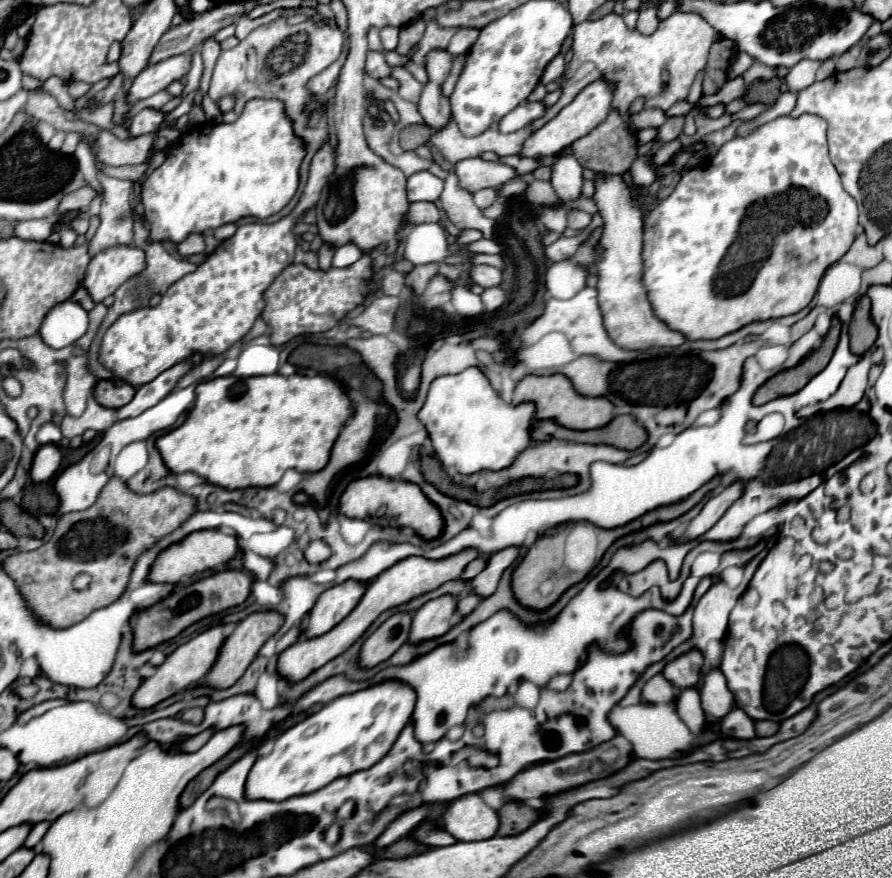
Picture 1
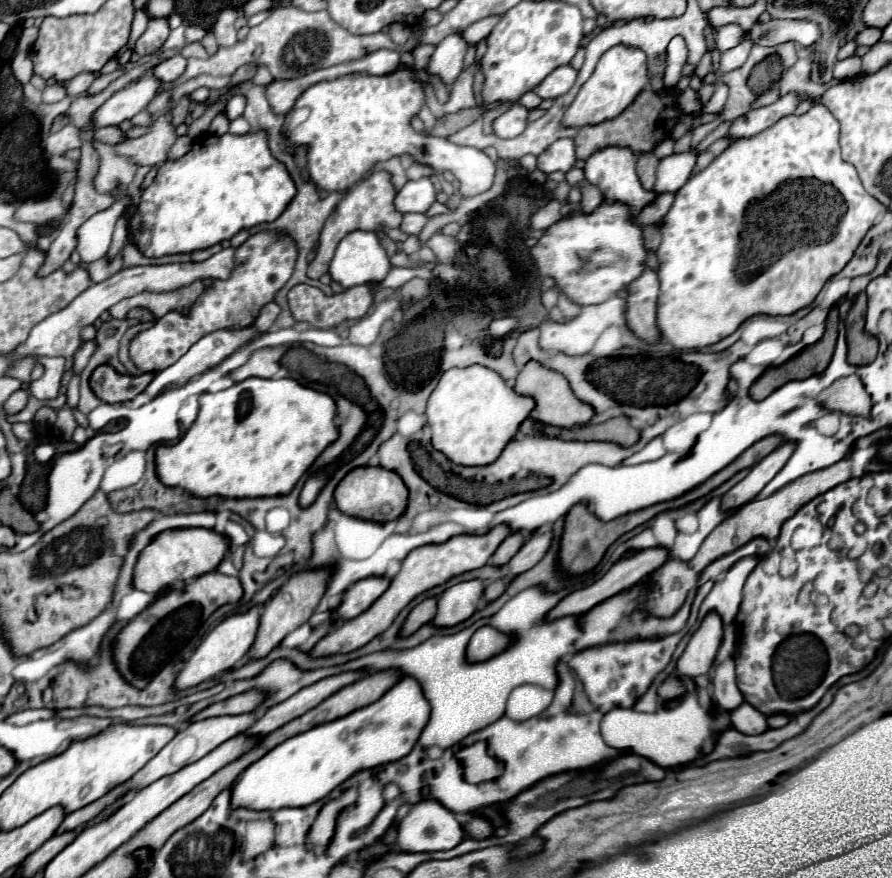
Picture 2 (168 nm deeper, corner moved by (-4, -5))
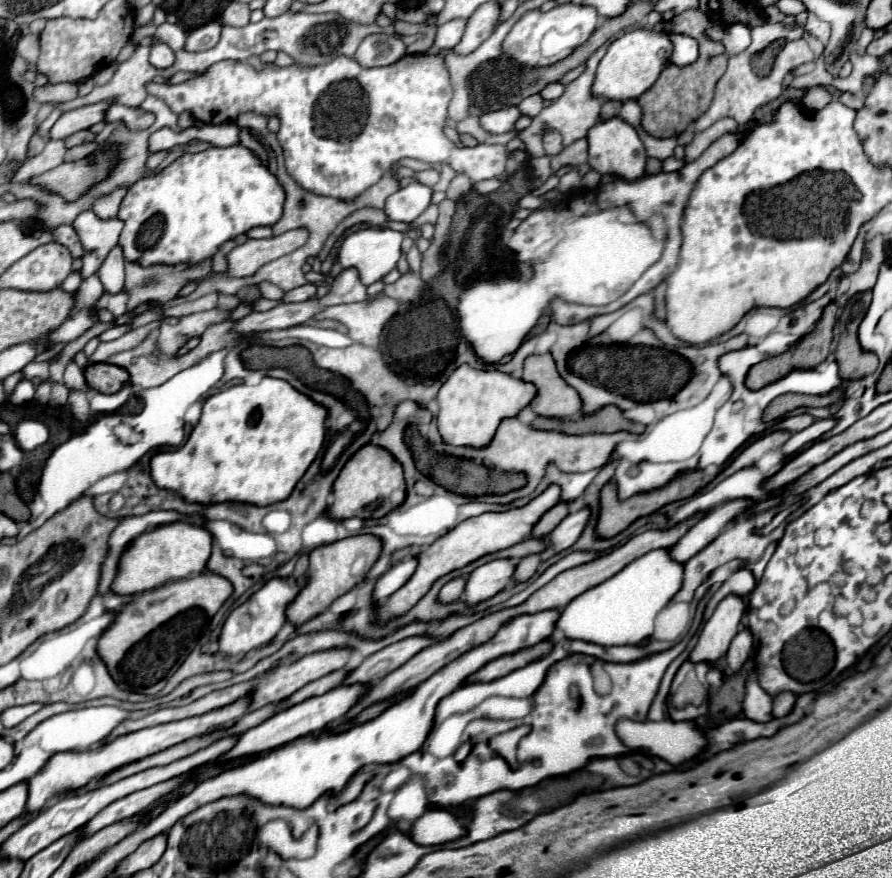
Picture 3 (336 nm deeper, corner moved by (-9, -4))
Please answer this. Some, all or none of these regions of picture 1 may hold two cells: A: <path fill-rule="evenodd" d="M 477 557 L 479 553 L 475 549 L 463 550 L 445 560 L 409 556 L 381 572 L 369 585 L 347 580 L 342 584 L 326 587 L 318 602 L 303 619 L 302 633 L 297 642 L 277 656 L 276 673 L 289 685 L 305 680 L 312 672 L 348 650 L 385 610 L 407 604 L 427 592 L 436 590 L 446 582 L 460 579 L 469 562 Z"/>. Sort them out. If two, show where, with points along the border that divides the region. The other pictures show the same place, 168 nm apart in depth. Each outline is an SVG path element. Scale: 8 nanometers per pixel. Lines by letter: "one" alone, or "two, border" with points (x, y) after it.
A: two, border (367, 585), (356, 605), (330, 629), (315, 637), (301, 634)

